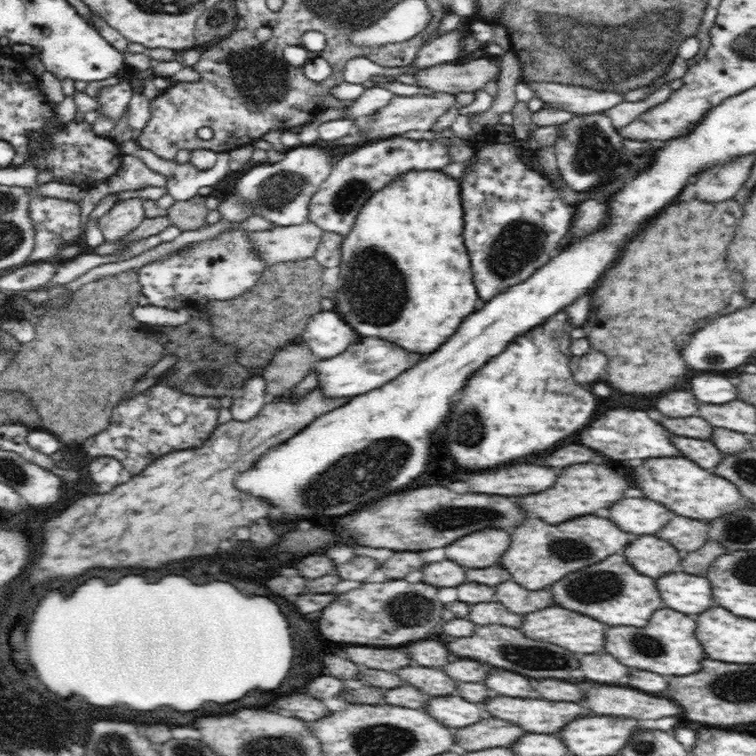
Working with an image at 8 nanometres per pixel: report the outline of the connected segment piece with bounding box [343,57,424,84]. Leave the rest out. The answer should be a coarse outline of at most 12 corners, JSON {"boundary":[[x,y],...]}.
{"boundary":[[366,57],[349,60],[343,80],[362,84],[373,76],[416,74],[416,65],[378,66]]}

